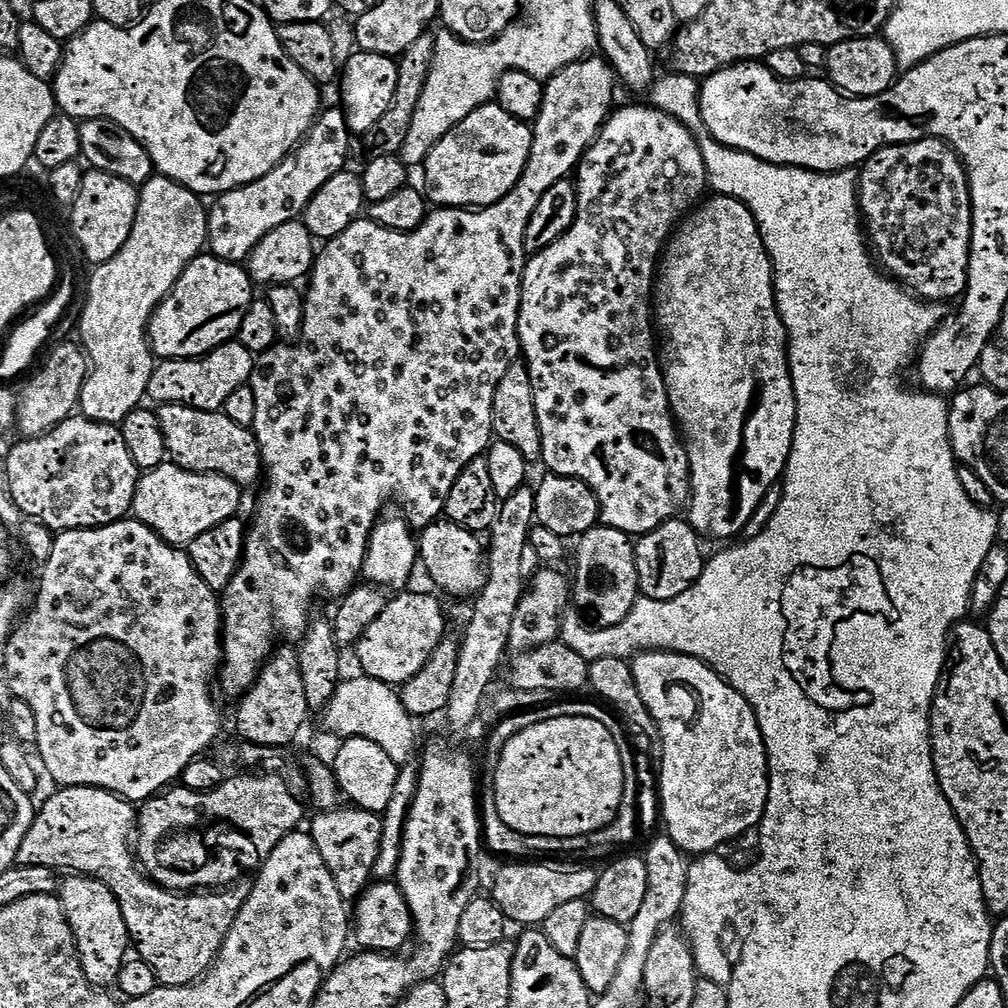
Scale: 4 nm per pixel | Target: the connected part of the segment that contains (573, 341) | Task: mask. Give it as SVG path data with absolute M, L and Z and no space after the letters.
M628 104L625 108L617 107L615 111L609 115L604 127L600 130L600 135L588 148L588 153L581 160L578 171L575 173L576 193L578 194L578 214L574 218L574 226L570 226L570 230L566 230L566 234L562 234L562 238L558 238L558 242L554 242L550 246L546 246L546 250L539 252L537 256L531 257L524 266L524 281L520 283L520 317L518 318L518 326L516 333L520 336L520 351L522 353L523 363L528 365L528 373L532 379L534 386L534 406L538 414L538 426L542 434L542 464L545 464L549 473L558 476L573 476L576 480L586 482L586 486L590 486L590 490L594 490L594 494L600 499L600 519L603 527L613 528L614 530L622 530L626 535L639 538L644 536L650 530L654 530L658 526L662 526L668 520L675 520L687 509L688 501L692 494L692 479L690 478L690 470L688 469L688 455L684 449L683 439L678 435L676 421L672 419L672 407L668 401L668 387L664 385L664 370L662 360L656 357L656 340L654 335L654 285L658 275L658 265L661 255L672 235L676 231L678 225L705 199L706 193L709 191L708 183L708 167L704 161L704 149L701 141L696 141L696 136L691 127L683 124L682 121L676 120L668 112L662 111L655 106L644 104Z

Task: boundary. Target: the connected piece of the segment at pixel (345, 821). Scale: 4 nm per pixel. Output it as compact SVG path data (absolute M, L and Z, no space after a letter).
M324 810L316 814L316 817L312 820L310 834L314 838L314 846L318 846L318 854L322 854L322 862L326 862L326 866L334 878L334 886L338 886L338 894L342 894L342 898L346 902L355 902L360 899L365 888L372 880L374 862L378 862L378 846L382 842L382 822L380 816L375 812L340 811Z

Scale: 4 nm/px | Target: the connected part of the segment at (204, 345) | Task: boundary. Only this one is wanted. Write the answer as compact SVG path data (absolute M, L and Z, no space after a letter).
M201 254L186 266L182 278L173 286L165 300L156 307L156 313L148 324L148 344L152 347L152 355L161 360L194 360L213 352L218 346L229 343L236 331L242 326L242 318L246 318L246 310L250 310L254 299L254 281L248 275L247 267L231 264L211 254Z

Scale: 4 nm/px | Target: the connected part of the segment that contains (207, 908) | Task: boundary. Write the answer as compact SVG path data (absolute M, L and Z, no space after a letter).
M61 787L60 792L56 792L44 805L39 805L38 811L32 817L32 825L26 834L26 838L22 838L22 846L16 855L16 864L22 866L46 866L53 870L61 870L60 868L69 868L67 871L72 874L81 876L91 876L94 880L100 880L114 894L114 898L118 902L118 906L122 906L122 918L126 918L126 930L128 931L128 939L134 945L134 952L139 959L144 960L154 970L157 981L165 988L177 988L178 986L186 986L193 984L200 979L205 972L211 969L212 964L216 961L216 956L222 950L222 942L226 942L226 934L230 934L230 926L234 926L234 918L238 918L238 914L242 910L242 906L246 902L246 898L252 892L251 883L240 882L235 885L236 892L228 892L232 890L208 890L203 894L181 894L179 892L167 892L165 888L160 888L148 879L147 875L142 871L134 851L134 833L138 823L138 812L129 801L123 800L120 796L115 796L112 792L107 792L101 788L65 788Z

